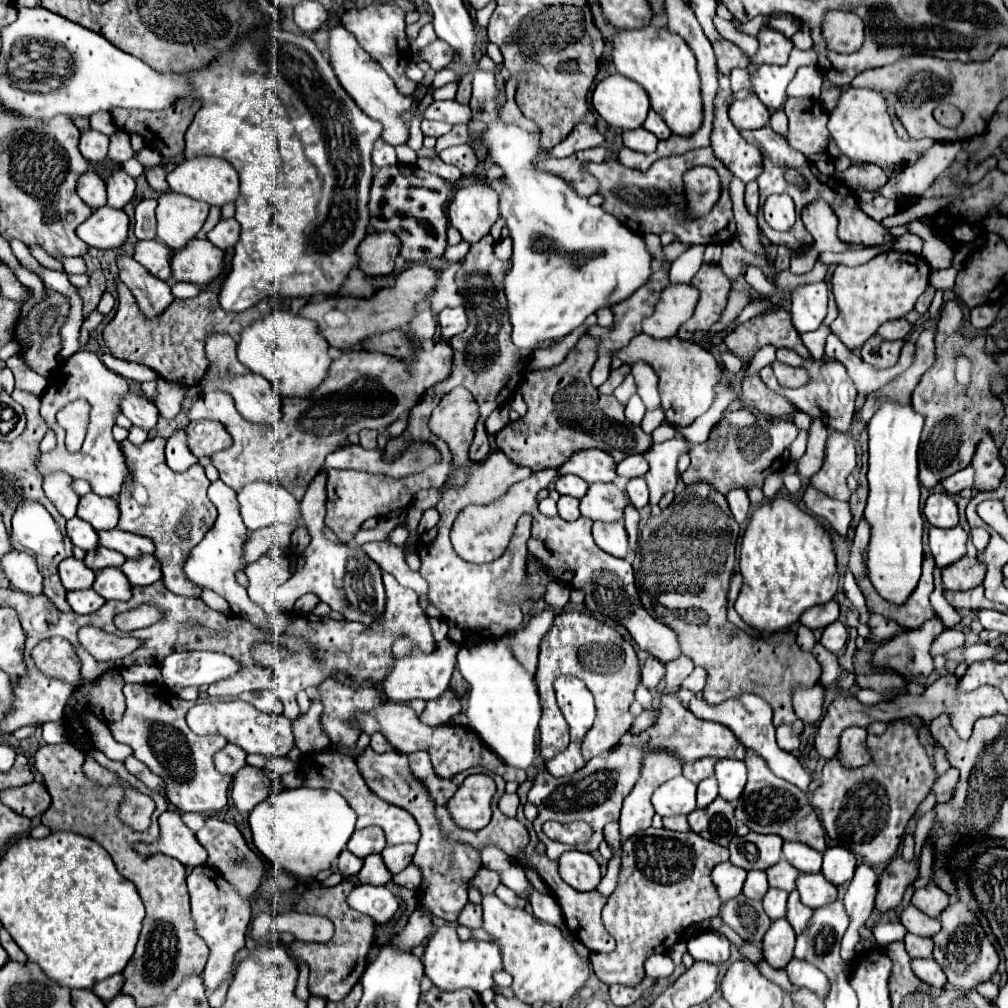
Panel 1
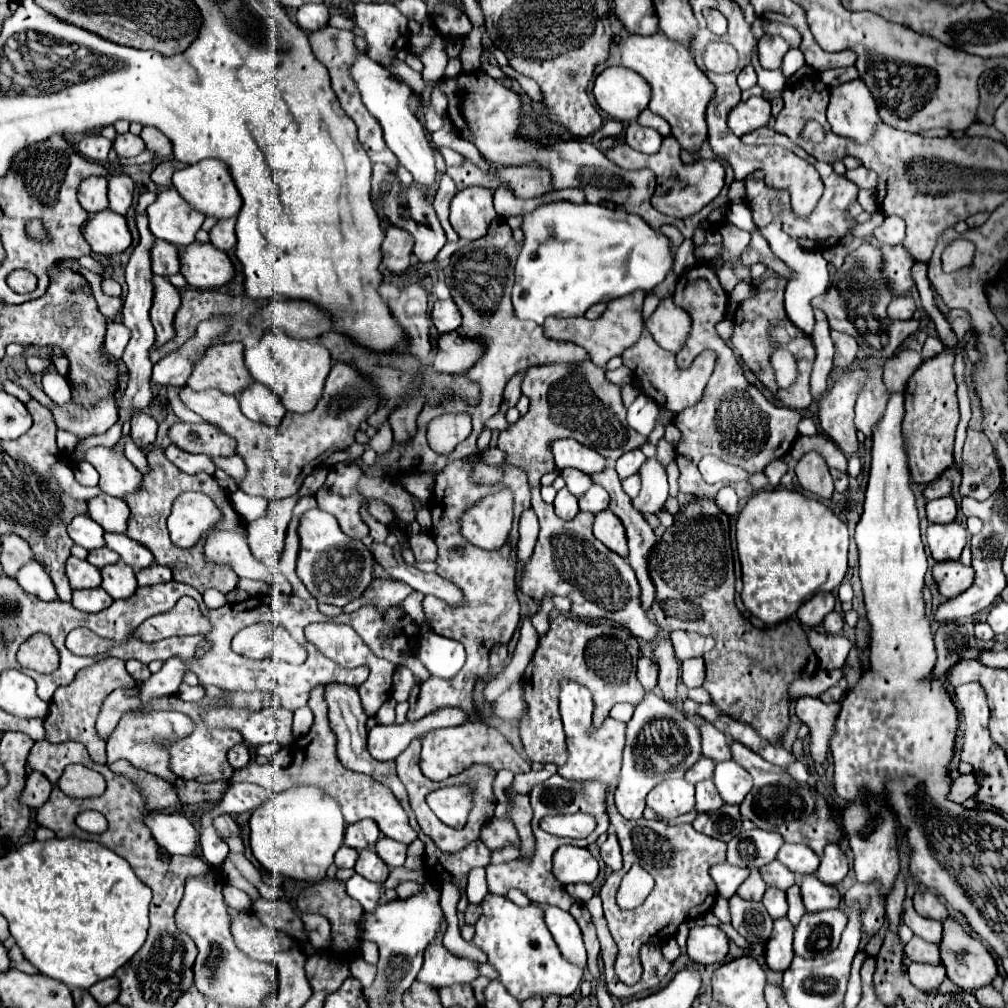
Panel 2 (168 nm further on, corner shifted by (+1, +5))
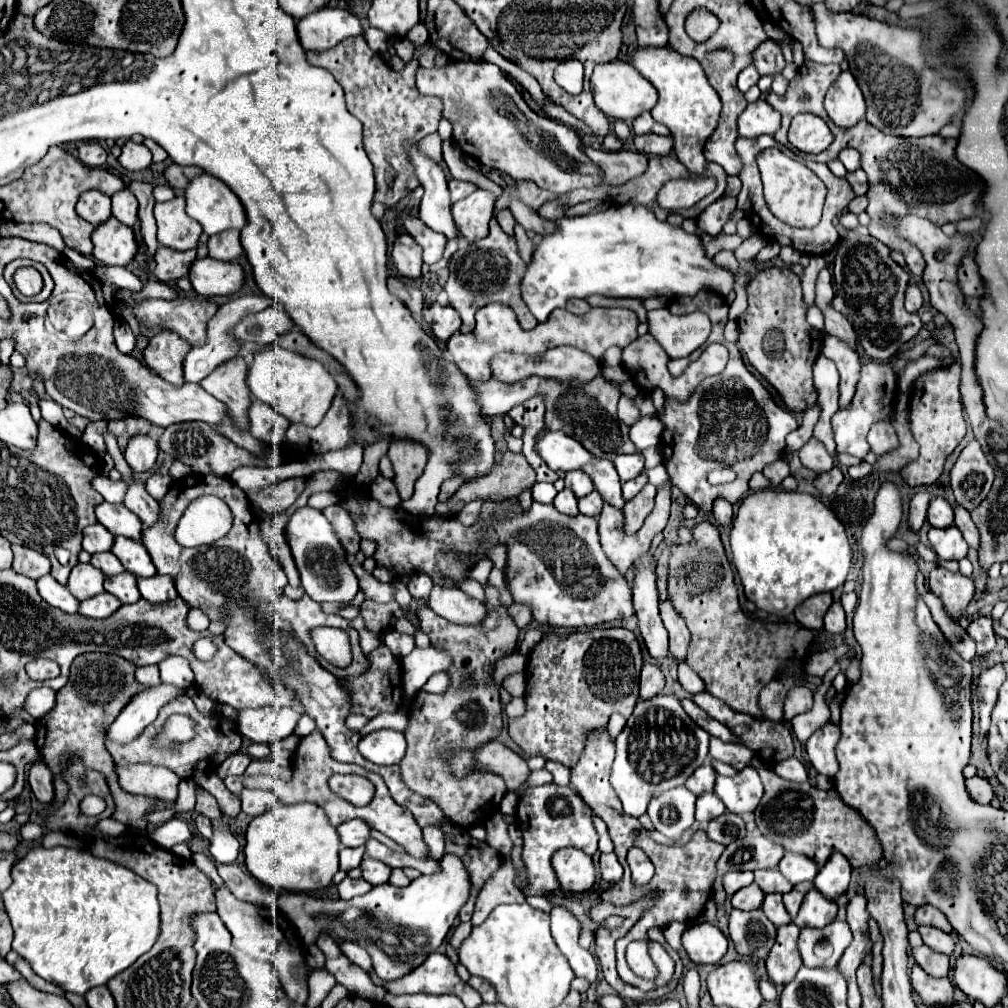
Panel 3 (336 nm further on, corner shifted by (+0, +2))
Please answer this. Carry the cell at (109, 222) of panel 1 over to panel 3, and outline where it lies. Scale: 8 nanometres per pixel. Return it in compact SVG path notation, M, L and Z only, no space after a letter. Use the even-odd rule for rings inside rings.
M114 216L94 230L92 242L94 258L106 266L128 266L138 252L132 228L120 224Z

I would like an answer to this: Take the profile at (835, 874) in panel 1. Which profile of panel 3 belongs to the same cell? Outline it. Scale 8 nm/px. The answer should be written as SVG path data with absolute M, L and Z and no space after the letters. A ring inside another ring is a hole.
M832 854L830 860L820 868L818 876L814 878L814 886L828 898L828 900L836 900L840 898L850 884L850 874L852 874L852 866L850 862L842 856L842 854Z

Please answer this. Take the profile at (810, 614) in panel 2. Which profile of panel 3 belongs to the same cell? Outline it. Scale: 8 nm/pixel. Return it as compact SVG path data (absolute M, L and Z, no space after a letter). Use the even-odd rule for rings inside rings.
M830 592L814 594L814 596L810 596L810 600L804 600L796 608L794 616L796 616L796 620L802 626L806 626L810 630L818 630L818 628L822 628L822 618L824 618L824 614L826 614L826 610L830 608L832 602L834 600L832 600L832 594Z

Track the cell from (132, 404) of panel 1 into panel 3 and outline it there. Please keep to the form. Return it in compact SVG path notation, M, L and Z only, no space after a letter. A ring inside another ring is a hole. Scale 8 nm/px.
M134 436L128 442L126 452L124 452L128 466L138 474L150 472L154 468L156 456L158 456L158 444L150 436Z

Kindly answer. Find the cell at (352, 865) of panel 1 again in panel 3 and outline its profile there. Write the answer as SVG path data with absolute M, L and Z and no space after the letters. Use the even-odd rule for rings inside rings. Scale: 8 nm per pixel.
M340 848L340 870L348 872L358 868L364 856L364 848Z

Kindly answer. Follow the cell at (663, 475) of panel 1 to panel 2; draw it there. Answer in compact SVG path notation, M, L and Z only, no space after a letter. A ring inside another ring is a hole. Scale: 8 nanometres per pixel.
M653 457L641 465L639 475L643 479L643 487L641 487L639 495L633 499L633 505L641 513L655 513L657 509L663 507L663 503L669 495L665 467Z

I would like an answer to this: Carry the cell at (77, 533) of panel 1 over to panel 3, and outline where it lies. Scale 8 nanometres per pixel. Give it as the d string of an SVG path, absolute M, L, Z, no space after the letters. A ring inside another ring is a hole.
M94 524L94 526L86 526L84 528L84 540L82 540L82 548L88 554L98 554L98 552L106 552L110 550L114 544L114 536L102 526L102 524Z

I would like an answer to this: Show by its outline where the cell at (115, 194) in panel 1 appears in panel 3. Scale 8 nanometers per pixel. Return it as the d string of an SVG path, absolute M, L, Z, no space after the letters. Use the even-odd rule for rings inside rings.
M128 188L112 196L112 214L126 226L134 226L138 220L138 200L130 194Z

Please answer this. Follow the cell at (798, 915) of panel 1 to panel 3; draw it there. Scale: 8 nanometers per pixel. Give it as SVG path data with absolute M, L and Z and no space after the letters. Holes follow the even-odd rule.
M800 882L800 884L794 886L788 894L784 894L784 906L786 906L786 910L788 910L788 914L790 914L792 918L798 914L800 904L802 904L802 900L804 900L804 896L806 896L806 892L808 892L810 888L814 888L812 882Z

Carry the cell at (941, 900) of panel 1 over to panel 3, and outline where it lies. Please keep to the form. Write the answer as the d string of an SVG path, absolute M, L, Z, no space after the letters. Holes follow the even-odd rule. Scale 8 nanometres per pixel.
M920 906L920 908L916 908L914 922L918 926L934 926L934 928L940 928L940 930L944 930L948 934L952 932L952 926L946 920L946 916L938 908L934 908L934 906Z

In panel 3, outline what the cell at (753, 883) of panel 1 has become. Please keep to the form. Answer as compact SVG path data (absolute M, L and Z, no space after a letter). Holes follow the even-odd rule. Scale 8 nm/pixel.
M750 884L732 896L732 906L738 910L754 910L760 908L762 900L764 900L764 892L760 890L760 886Z

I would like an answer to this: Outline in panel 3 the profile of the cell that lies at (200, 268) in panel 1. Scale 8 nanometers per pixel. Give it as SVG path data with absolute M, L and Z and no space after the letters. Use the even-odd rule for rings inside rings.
M214 258L196 260L188 274L194 290L204 296L232 296L244 286L244 272L238 262L218 262Z

